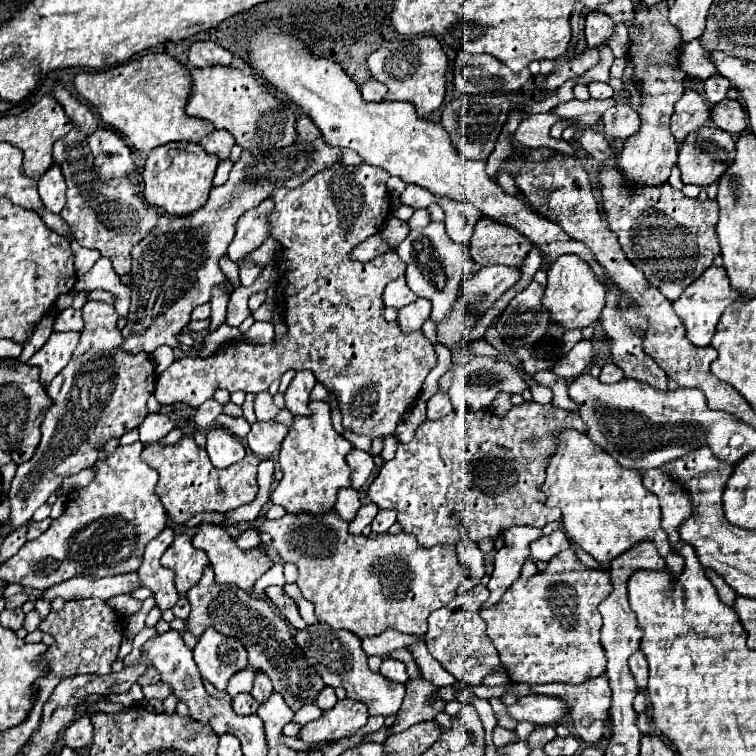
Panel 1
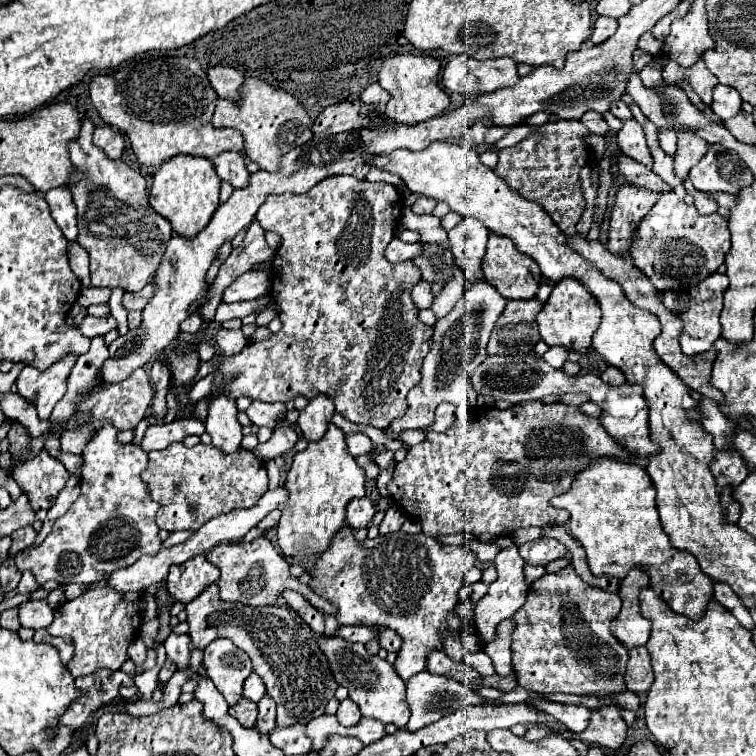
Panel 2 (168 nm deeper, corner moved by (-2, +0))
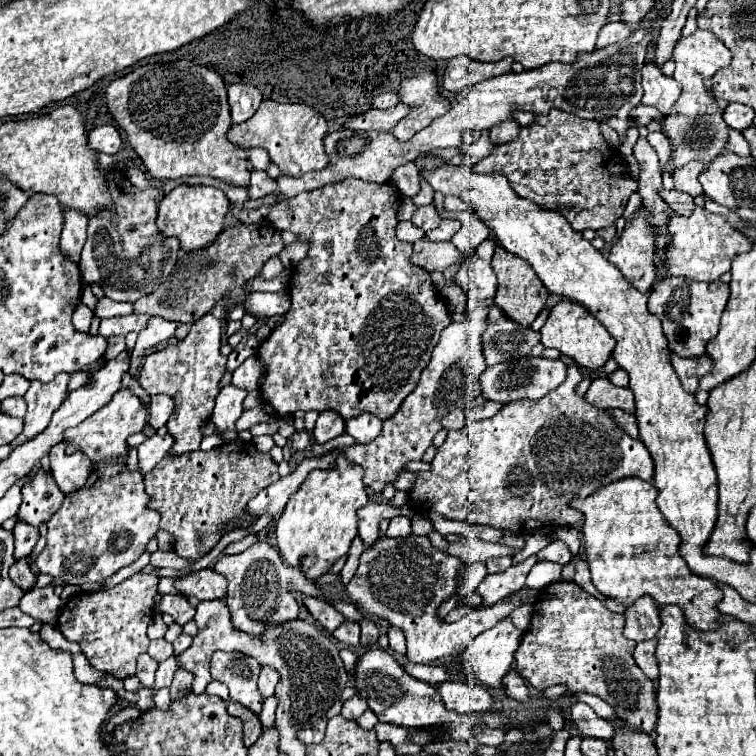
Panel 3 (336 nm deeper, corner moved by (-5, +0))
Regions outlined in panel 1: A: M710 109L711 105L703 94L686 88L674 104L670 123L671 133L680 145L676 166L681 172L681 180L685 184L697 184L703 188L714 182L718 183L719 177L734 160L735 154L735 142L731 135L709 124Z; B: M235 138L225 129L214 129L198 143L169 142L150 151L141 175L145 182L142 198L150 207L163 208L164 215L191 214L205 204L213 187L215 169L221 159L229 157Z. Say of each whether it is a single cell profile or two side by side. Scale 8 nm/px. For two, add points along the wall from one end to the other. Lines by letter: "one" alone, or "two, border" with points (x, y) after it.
A: two, border (708, 124), (706, 123), (690, 132), (680, 142), (680, 145)
B: two, border (198, 142), (207, 151), (214, 153), (220, 159)

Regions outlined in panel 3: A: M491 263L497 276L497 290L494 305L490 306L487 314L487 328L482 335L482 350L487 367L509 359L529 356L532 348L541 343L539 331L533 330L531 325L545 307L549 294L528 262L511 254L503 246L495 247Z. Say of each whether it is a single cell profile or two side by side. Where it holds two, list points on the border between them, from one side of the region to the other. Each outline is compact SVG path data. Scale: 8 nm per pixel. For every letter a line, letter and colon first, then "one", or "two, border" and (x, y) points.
A: two, border (494, 305), (512, 320), (519, 324), (530, 326)

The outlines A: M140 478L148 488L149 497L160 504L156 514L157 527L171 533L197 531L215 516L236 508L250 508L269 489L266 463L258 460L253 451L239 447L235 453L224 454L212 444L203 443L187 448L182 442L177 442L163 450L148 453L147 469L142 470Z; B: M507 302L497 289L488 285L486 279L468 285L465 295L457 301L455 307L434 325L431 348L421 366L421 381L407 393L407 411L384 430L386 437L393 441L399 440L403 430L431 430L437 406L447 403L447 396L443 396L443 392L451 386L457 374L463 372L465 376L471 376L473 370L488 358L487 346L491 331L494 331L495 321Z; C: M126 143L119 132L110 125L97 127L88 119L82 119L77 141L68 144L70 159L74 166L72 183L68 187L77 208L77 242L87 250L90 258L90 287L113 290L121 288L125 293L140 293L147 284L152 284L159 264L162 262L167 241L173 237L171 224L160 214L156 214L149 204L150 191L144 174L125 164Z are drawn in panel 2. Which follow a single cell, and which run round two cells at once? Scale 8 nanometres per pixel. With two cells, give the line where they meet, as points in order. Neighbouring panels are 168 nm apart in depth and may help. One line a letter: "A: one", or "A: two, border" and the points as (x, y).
A: one
B: one
C: two, border (95, 126), (91, 141), (112, 159), (123, 158)

